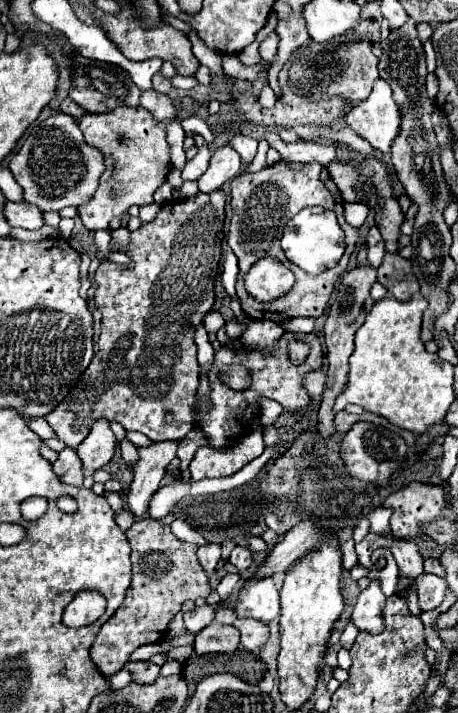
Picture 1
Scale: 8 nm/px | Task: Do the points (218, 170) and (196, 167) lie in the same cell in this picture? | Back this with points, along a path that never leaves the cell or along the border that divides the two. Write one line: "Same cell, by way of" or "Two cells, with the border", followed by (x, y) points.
Two cells, with the border (197, 181), (204, 175), (204, 172), (206, 172), (206, 170), (208, 169), (213, 151)

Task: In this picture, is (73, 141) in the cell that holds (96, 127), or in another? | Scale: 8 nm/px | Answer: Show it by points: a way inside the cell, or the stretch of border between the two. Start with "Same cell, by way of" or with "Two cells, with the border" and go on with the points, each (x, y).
Two cells, with the border (96, 191), (105, 170), (105, 158), (100, 150), (90, 146), (85, 141), (78, 123)

